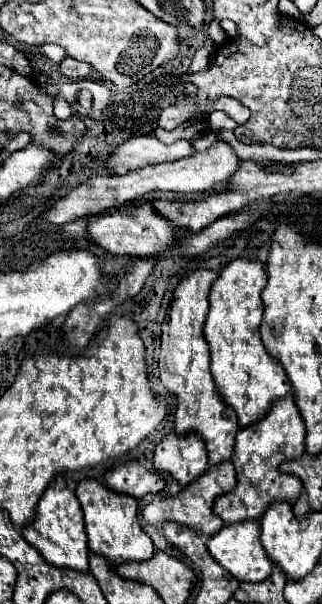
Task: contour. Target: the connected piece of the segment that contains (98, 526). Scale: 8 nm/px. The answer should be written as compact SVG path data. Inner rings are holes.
M81 479L75 493L85 513L85 531L93 553L103 555L111 565L121 565L125 561L147 561L153 557L153 541L137 521L137 499L107 491L107 487L103 487L97 479Z

